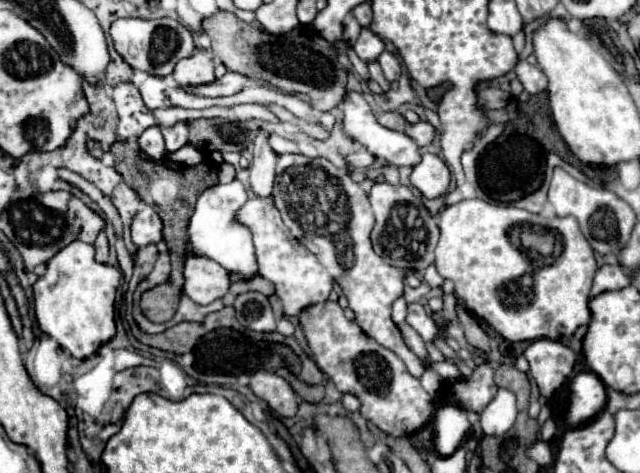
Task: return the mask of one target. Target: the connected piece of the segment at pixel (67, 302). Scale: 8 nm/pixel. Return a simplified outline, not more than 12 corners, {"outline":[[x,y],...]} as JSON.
{"outline":[[74,240],[33,285],[44,334],[86,360],[116,336],[120,272]]}

